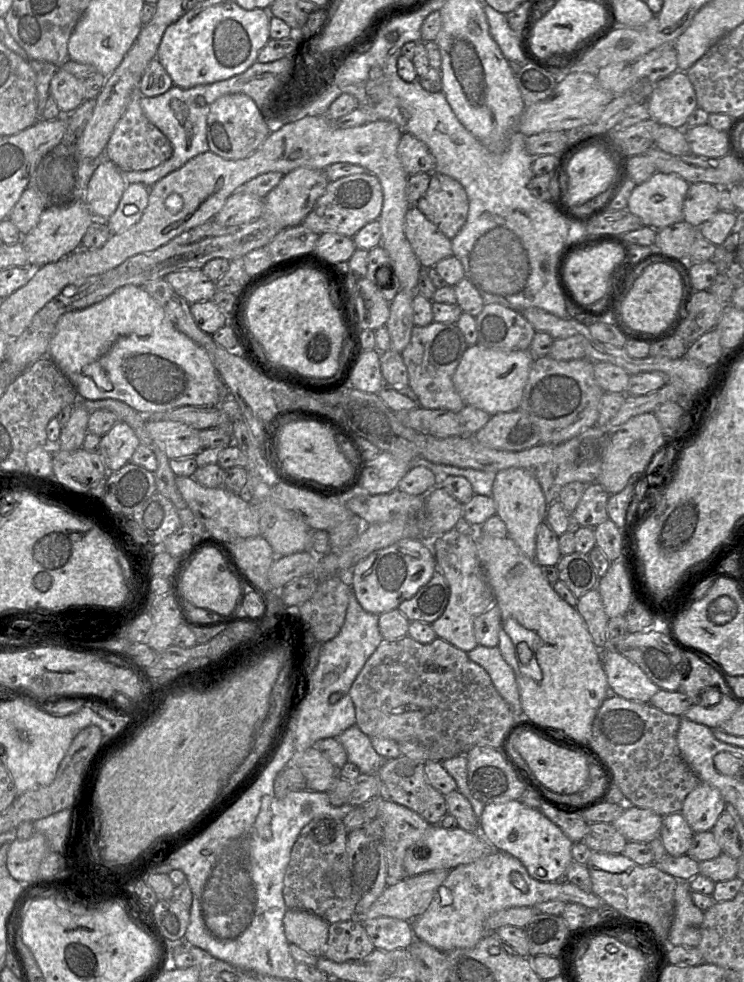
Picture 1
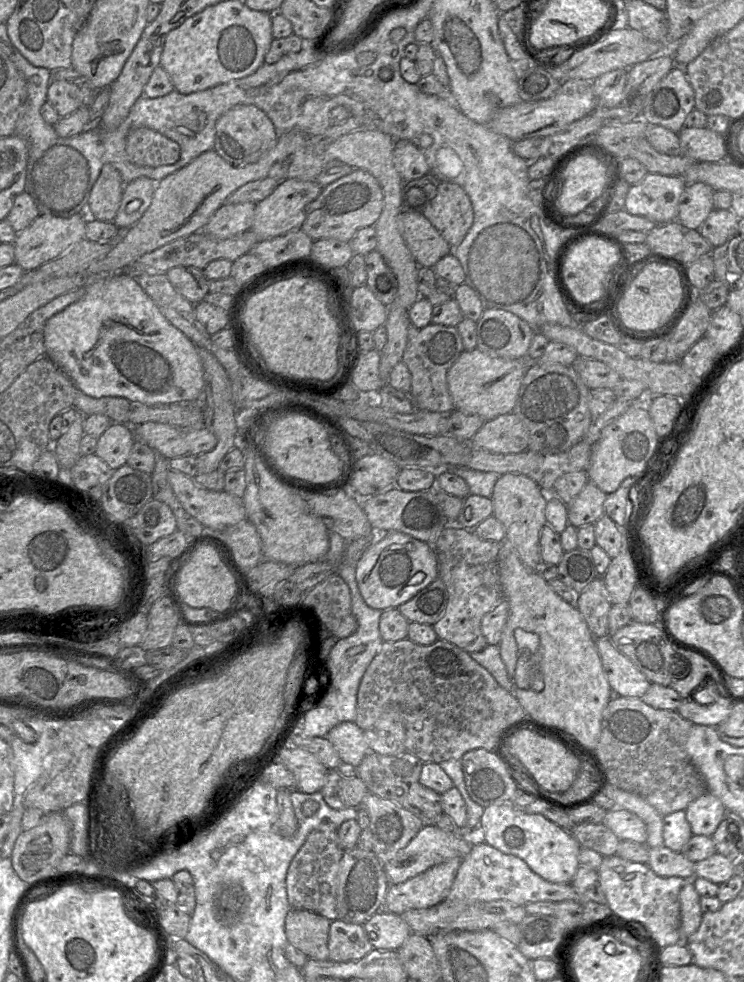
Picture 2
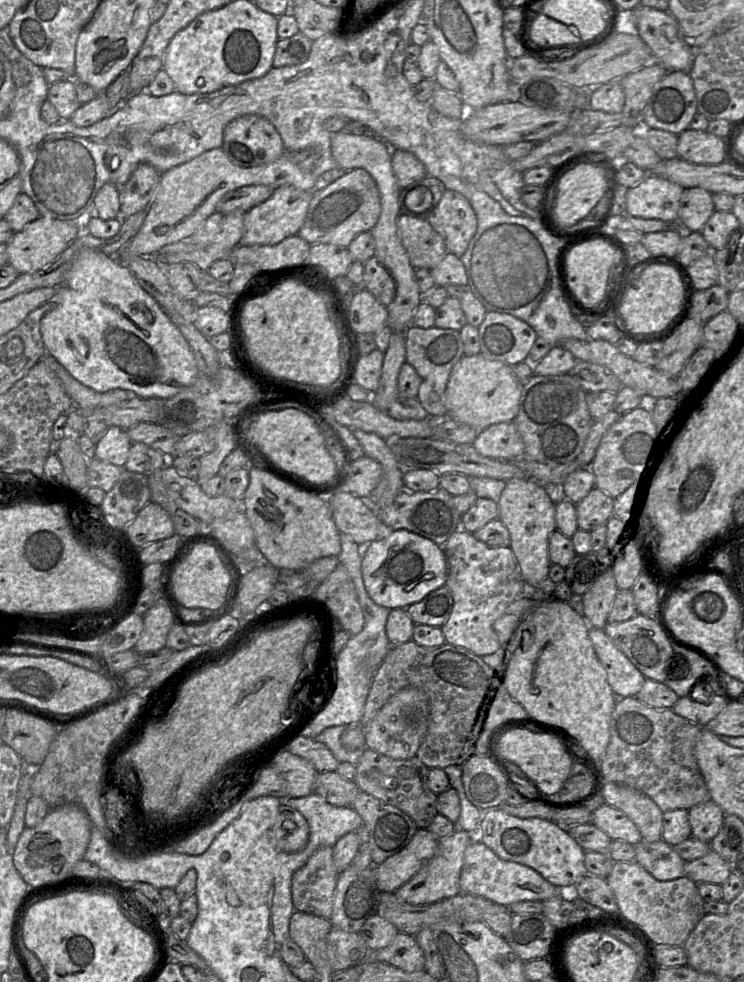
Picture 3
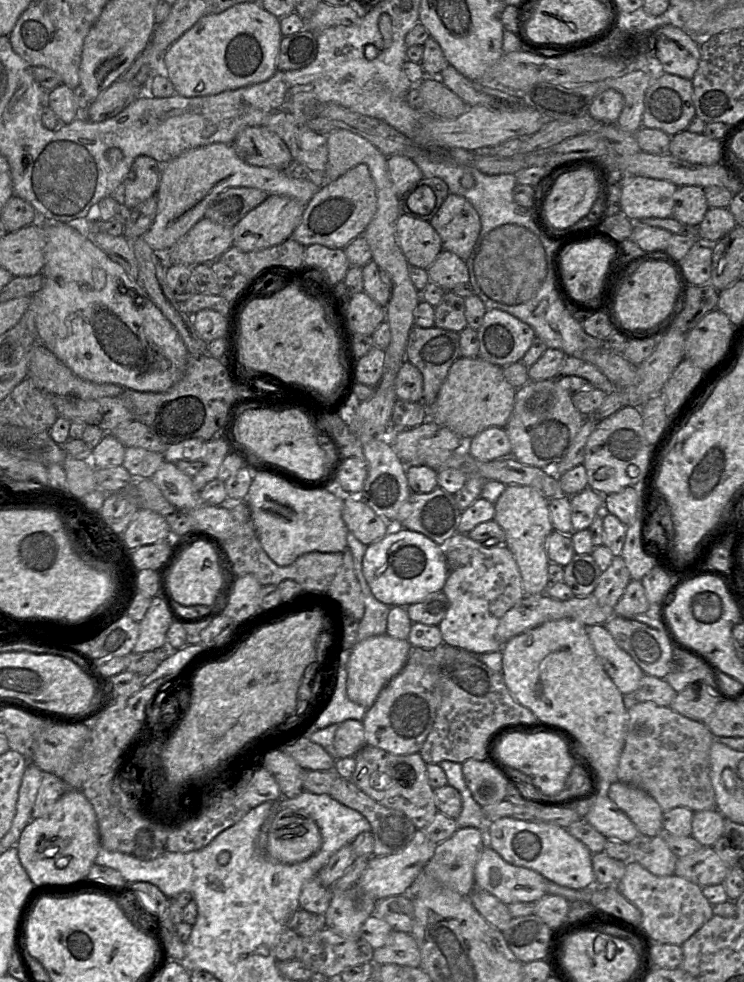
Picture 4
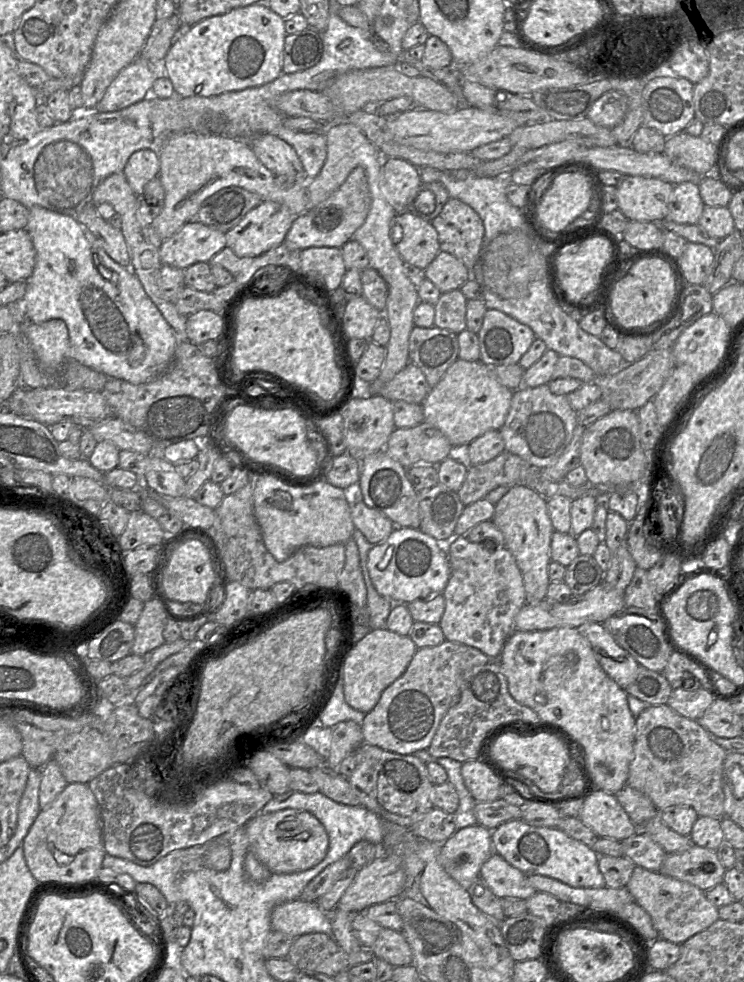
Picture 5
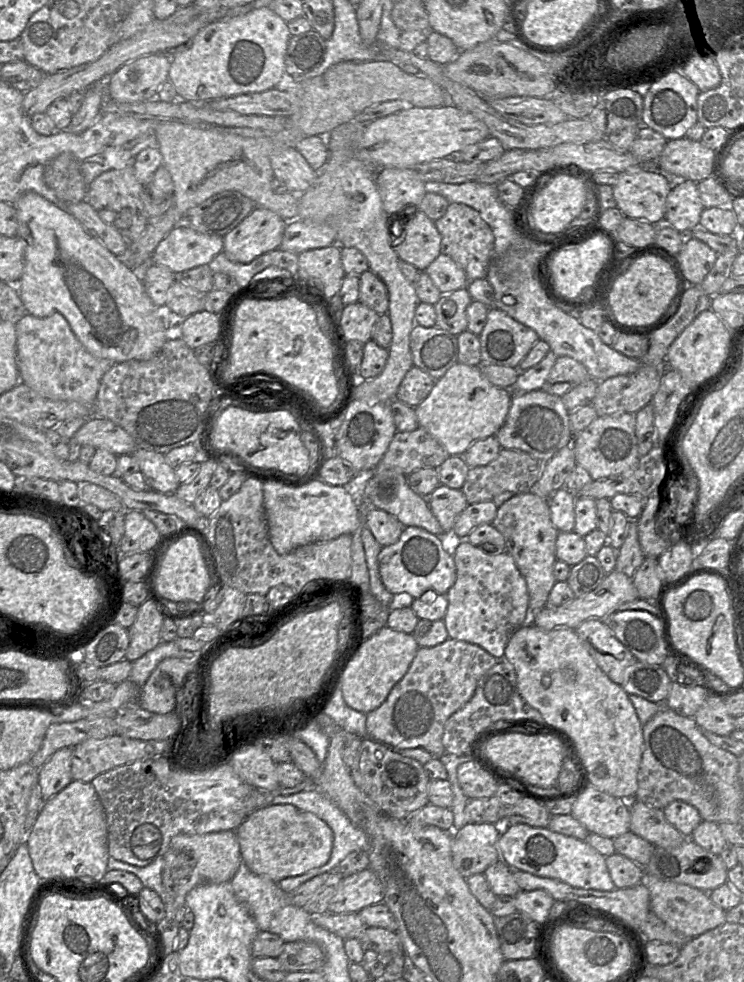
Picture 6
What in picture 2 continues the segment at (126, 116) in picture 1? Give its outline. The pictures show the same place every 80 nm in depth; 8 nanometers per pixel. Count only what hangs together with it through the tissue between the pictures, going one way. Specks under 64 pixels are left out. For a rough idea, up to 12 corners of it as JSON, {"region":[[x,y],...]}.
{"region":[[144,127],[129,131],[125,149],[139,167],[171,165],[176,142]]}

